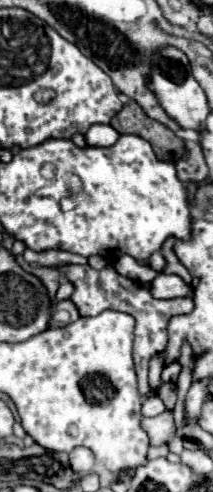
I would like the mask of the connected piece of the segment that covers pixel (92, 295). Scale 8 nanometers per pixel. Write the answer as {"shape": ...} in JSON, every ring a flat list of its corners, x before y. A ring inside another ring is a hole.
{"shape":[[62,264,58,266,58,272,66,276,68,282,74,284,74,294,70,300,78,308,80,316,96,316,104,310,116,310,116,312,126,312,134,316,136,328,134,328,134,364,136,364,136,376,138,376,138,390,142,396,150,392,148,386,148,362,154,354,162,352,168,344,168,322,172,316,180,314,190,314,194,304,190,298,174,298,174,300,156,300,144,288,142,284,120,276,114,268,106,268,102,272,90,268,90,266,80,266,80,264]]}

